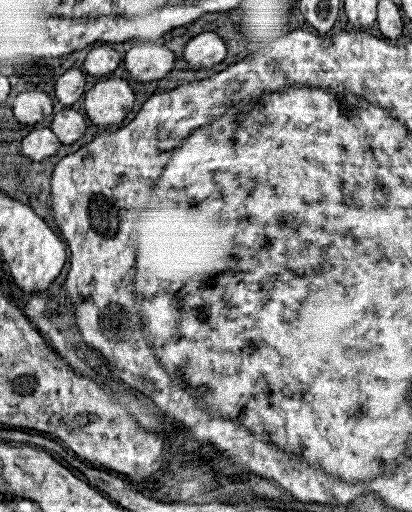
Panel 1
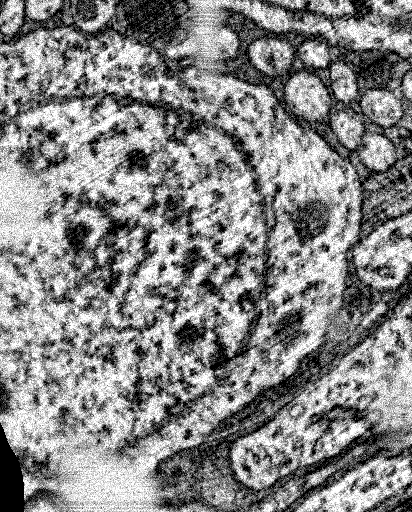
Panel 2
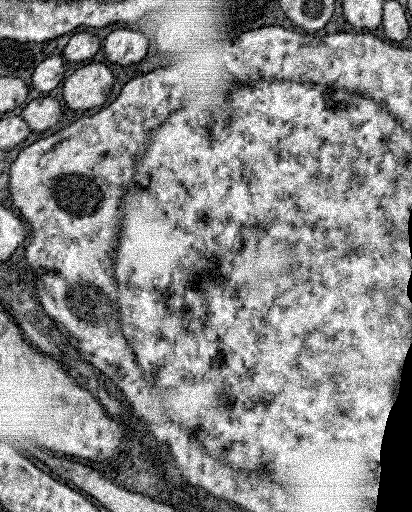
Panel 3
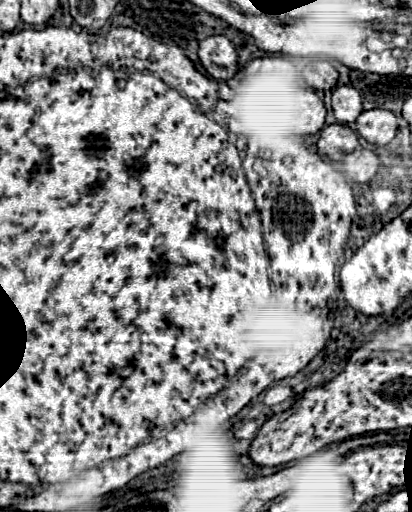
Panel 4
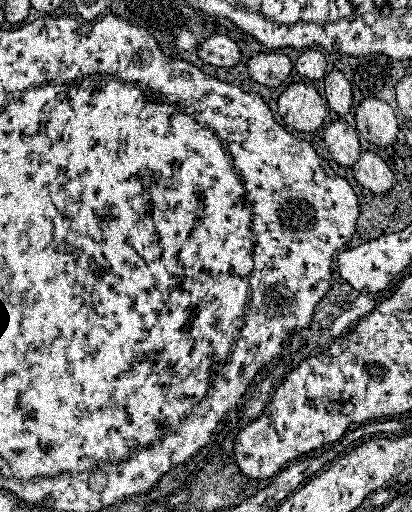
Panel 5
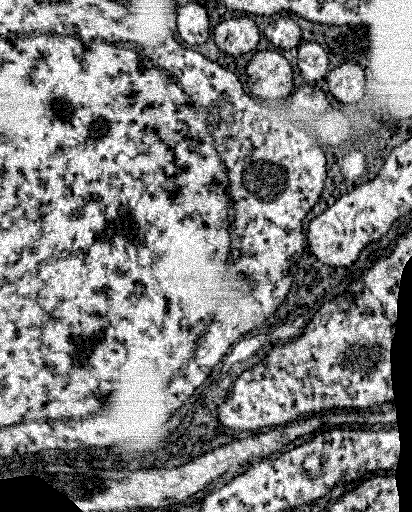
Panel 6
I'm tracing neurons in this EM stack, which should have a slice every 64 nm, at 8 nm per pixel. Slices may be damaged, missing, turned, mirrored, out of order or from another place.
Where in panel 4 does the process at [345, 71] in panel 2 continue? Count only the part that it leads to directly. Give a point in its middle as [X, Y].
[346, 103]

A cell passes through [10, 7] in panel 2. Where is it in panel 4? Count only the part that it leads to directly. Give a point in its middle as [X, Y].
[7, 14]

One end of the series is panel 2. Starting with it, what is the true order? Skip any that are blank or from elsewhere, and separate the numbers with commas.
2, 5, 1, 3, 6, 4

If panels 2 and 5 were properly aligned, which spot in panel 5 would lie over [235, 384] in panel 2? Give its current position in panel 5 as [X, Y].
[232, 365]

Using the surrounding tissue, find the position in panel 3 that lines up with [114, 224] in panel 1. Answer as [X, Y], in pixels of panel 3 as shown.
[91, 202]

